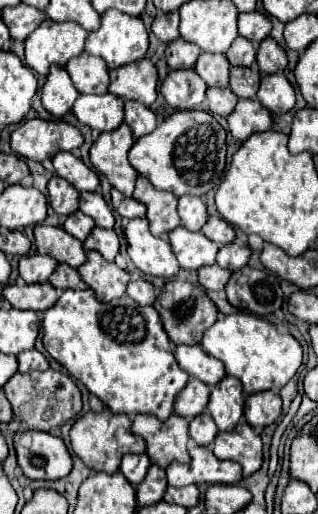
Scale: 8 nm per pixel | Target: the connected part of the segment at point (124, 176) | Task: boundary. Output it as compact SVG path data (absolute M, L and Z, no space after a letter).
M123 123L117 131L101 133L89 151L91 165L97 173L103 173L109 183L125 197L131 197L137 171L127 161L127 151L135 143L131 129Z

